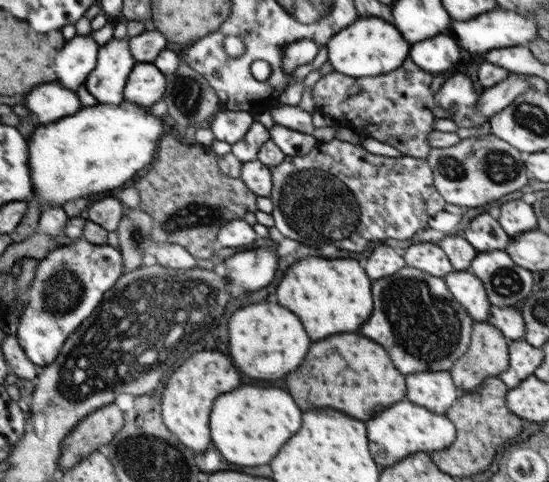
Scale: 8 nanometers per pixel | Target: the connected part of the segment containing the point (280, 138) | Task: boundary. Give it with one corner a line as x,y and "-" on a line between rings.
276,124
269,130
269,137
282,153
290,157
310,153
318,145
312,134
304,134

